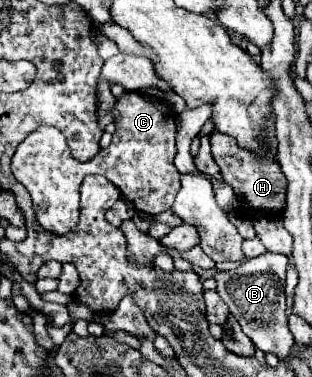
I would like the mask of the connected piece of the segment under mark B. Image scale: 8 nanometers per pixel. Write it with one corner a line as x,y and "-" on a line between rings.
264,253
262,257
250,259
240,265
240,269
218,271
216,273
216,291
222,301
230,307
230,313
240,323
242,331
256,343
256,349
264,353
278,355
280,361
286,361
290,349
294,345
294,337
288,329
288,315
284,303
284,281
286,281
286,265
288,257
280,253

